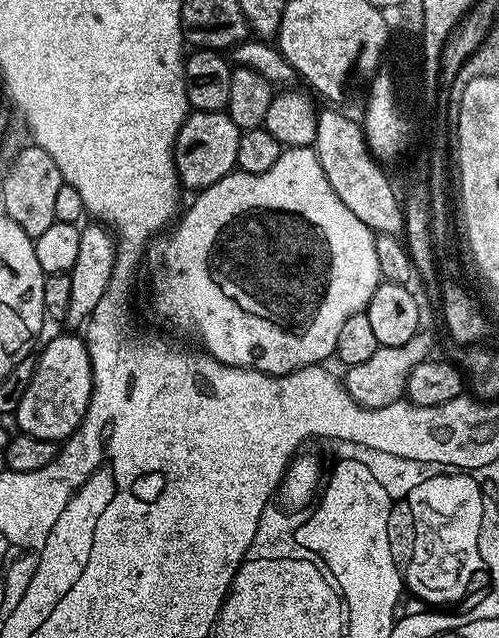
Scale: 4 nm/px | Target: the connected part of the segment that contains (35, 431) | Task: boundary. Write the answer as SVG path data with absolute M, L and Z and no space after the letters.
M70 333L52 338L43 347L42 354L37 354L32 383L28 383L24 399L20 399L16 414L19 425L17 428L33 437L55 443L65 442L67 437L71 437L78 430L93 389L94 376L85 340L81 336L73 337Z

